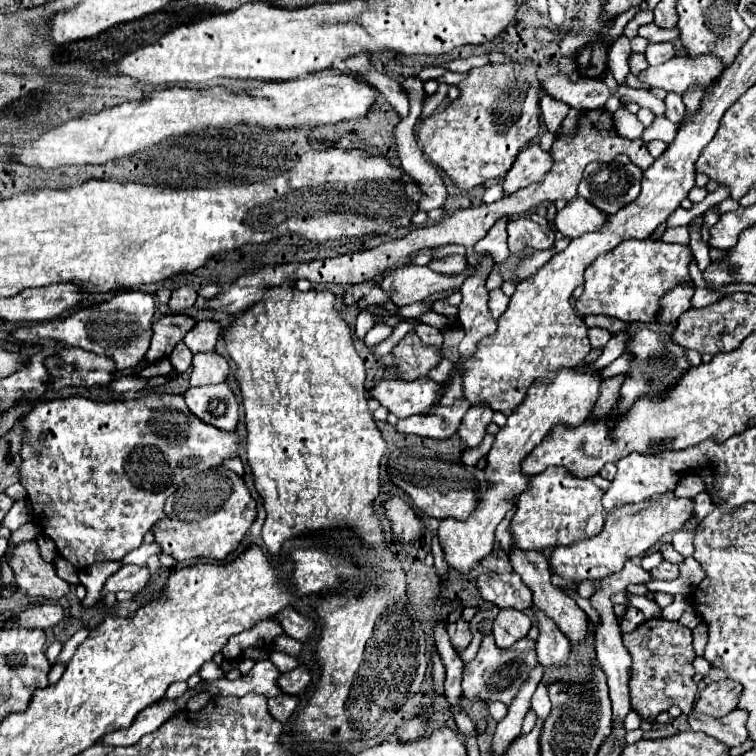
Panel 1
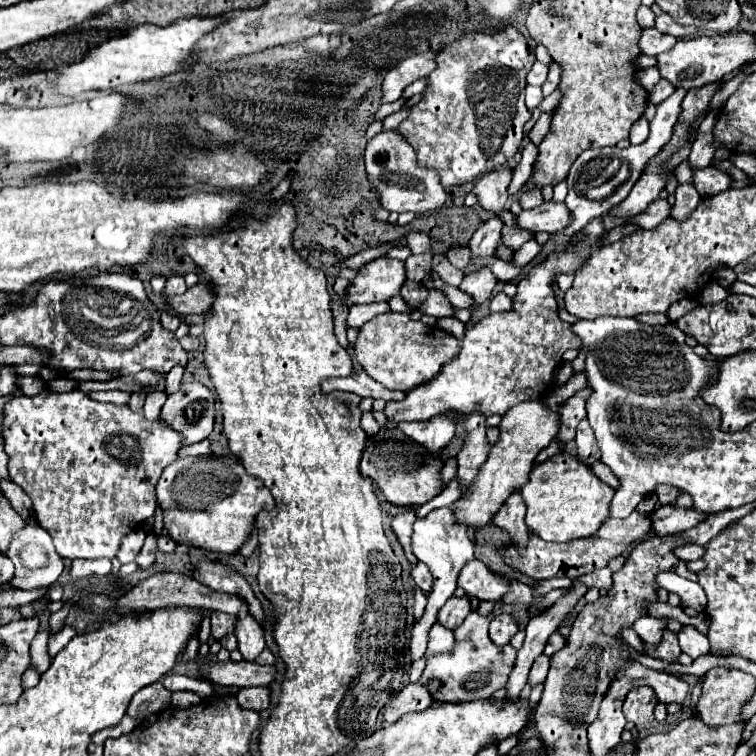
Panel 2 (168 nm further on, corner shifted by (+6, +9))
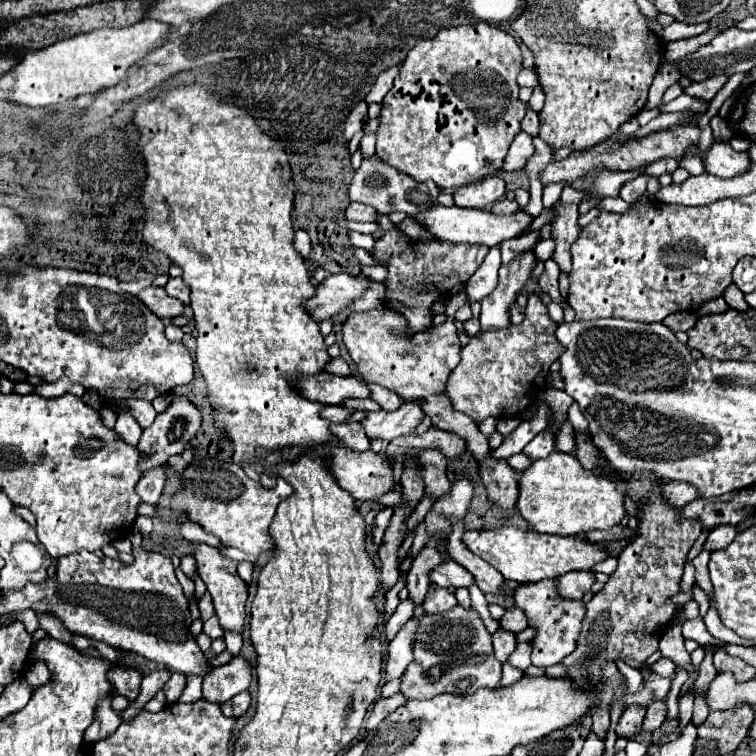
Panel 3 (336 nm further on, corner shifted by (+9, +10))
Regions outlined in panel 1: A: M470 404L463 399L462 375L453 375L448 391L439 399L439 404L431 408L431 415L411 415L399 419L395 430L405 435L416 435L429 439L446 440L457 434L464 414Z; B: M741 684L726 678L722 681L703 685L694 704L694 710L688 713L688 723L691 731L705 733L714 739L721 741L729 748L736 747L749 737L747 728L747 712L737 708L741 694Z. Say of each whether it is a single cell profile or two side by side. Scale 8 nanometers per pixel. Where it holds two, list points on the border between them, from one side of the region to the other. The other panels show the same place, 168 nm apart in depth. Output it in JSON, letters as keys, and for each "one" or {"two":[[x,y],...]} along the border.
{"A":"one","B":{"two":[[737,708],[719,717],[709,716],[694,710]]}}

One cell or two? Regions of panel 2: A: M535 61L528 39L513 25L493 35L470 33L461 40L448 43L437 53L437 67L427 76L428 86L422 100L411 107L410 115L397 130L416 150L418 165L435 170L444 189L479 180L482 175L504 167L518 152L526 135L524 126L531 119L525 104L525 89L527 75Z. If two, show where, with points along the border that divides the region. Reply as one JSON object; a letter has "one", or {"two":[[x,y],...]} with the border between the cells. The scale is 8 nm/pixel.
{"A":"one"}

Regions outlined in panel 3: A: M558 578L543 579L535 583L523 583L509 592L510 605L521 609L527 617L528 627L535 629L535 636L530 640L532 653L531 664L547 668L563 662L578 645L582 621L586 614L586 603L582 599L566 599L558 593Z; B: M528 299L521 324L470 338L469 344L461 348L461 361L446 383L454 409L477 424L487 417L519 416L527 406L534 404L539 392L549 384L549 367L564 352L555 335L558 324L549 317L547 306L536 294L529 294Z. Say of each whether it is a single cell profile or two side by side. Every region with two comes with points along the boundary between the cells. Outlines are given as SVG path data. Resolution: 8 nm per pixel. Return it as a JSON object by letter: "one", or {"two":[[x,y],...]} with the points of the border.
{"A":"one","B":"one"}

